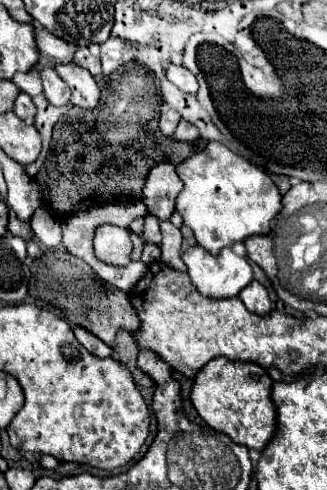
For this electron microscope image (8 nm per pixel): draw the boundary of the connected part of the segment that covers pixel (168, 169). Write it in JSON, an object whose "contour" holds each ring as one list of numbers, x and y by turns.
{"contour":[[159,163,147,175,141,201,145,203,149,215,155,215,159,221,169,221,175,211,175,197,181,189,183,183,175,173,175,165]]}

